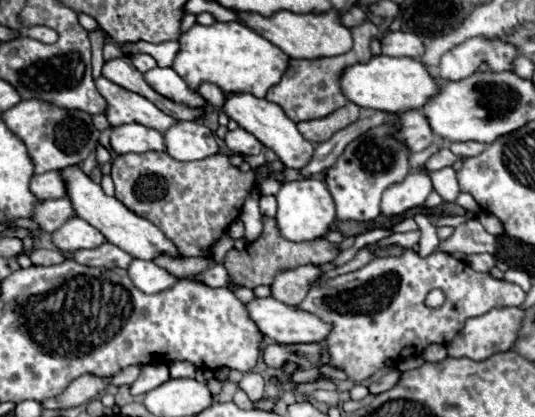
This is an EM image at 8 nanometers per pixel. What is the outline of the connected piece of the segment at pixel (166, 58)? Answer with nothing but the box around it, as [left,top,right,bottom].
[122,42,178,66]

